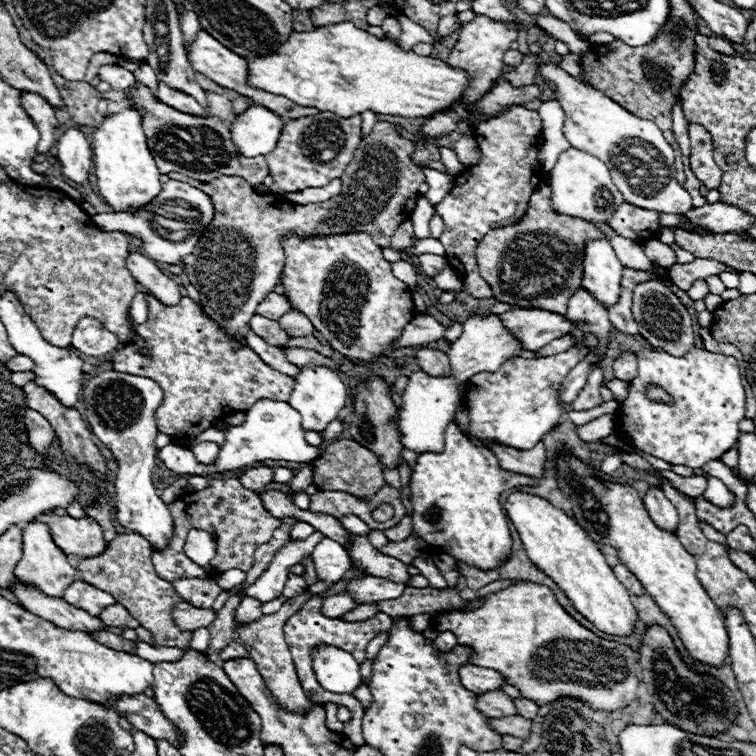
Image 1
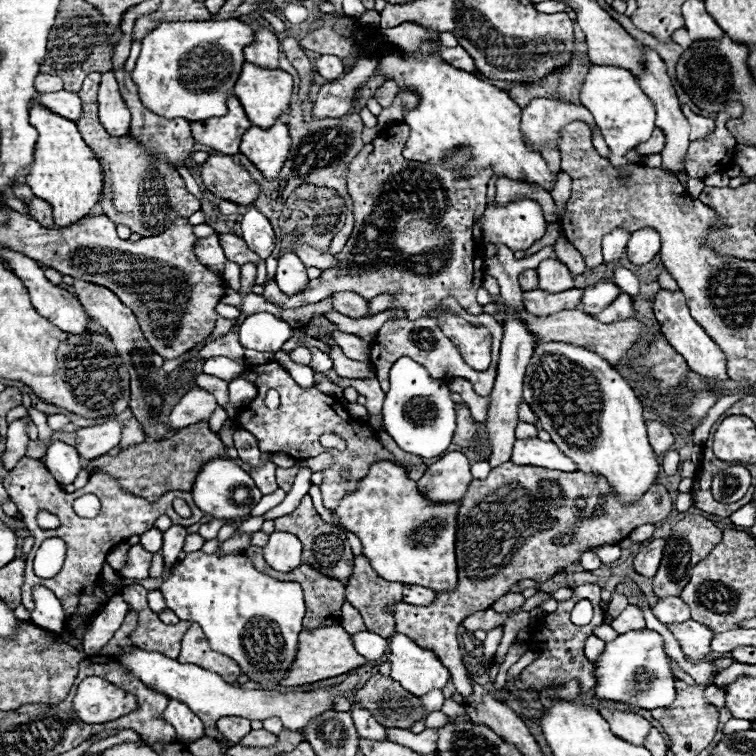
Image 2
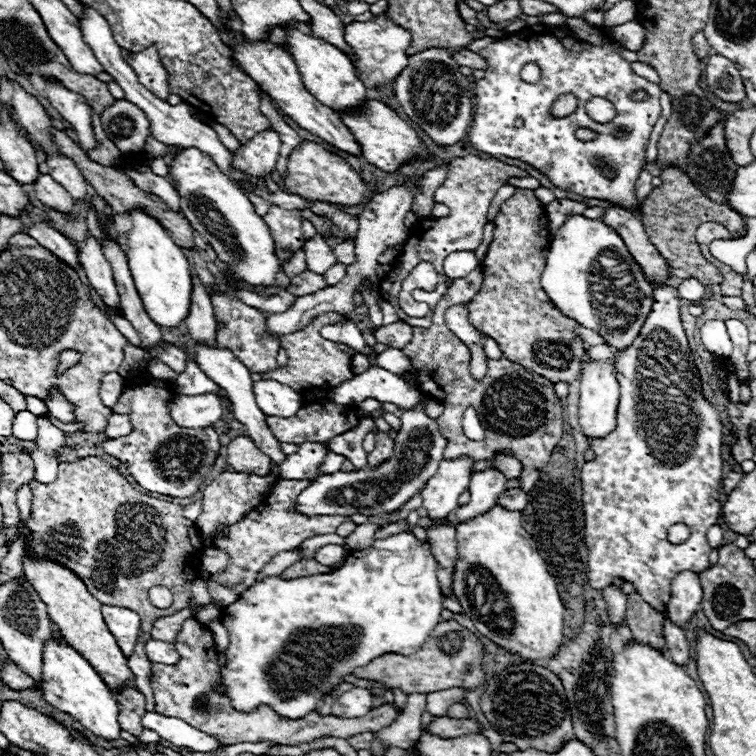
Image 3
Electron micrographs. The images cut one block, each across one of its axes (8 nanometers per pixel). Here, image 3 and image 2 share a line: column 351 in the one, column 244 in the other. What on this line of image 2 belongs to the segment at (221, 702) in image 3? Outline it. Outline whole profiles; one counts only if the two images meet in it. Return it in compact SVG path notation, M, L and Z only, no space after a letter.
M224 716L216 722L216 728L224 734L228 742L240 742L250 732L250 720L236 718L236 716Z

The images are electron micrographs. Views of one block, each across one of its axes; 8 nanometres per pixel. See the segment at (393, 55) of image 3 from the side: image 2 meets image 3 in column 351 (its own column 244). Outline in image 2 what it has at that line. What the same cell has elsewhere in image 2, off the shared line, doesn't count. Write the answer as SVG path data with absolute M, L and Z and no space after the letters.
M236 18L208 22L164 22L142 40L142 50L132 70L140 100L154 114L168 120L186 118L202 122L226 114L226 98L244 64L242 48L252 42L252 28Z

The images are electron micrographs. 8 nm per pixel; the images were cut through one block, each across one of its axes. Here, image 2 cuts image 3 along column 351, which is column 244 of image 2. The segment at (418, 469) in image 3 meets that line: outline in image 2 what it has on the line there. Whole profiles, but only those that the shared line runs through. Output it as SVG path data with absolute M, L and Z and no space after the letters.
M216 458L214 462L208 462L208 466L200 470L192 488L192 496L194 496L196 506L204 514L210 514L214 518L240 518L252 512L256 502L260 502L262 492L256 488L252 476L246 474L240 466L236 466L230 460Z

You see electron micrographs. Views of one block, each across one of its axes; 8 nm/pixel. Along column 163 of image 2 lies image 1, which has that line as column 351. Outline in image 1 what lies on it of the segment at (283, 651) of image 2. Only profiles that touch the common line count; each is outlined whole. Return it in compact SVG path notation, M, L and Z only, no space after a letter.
M366 576L362 580L348 584L346 592L350 592L358 604L364 604L364 602L376 602L376 600L394 600L402 596L404 586L394 584L388 578Z

